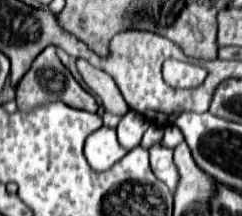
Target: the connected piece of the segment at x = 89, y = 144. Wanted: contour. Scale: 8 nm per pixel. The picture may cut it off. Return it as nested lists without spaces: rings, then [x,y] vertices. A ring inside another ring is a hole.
[[[100,127],[86,139],[84,153],[94,171],[106,171],[114,163],[118,163],[128,151],[124,151],[122,145],[118,143],[116,129]]]

